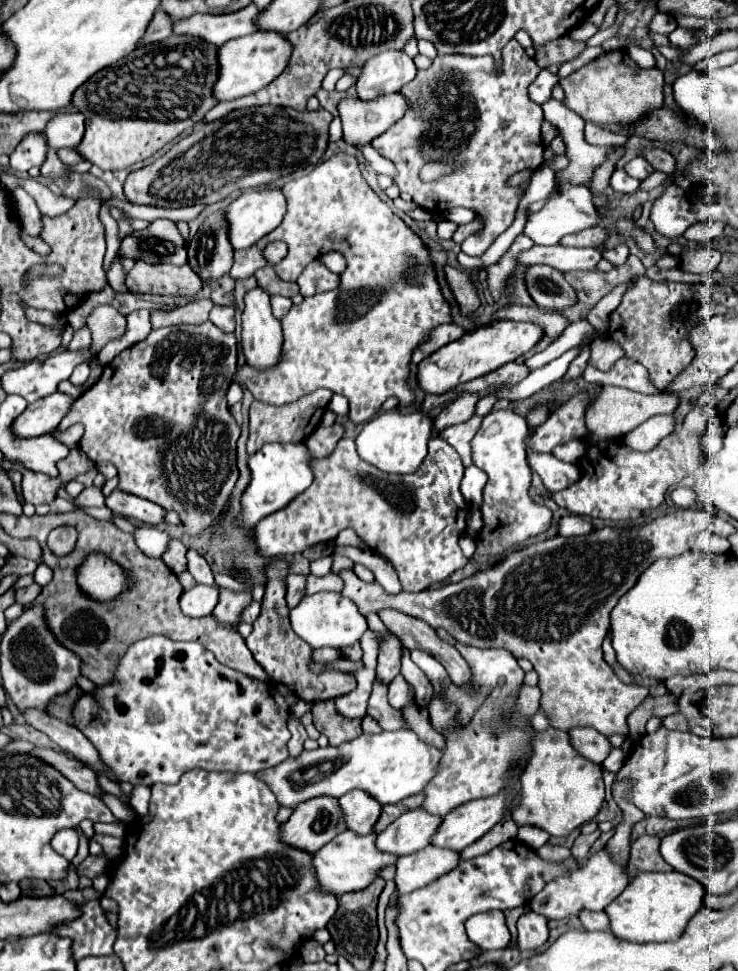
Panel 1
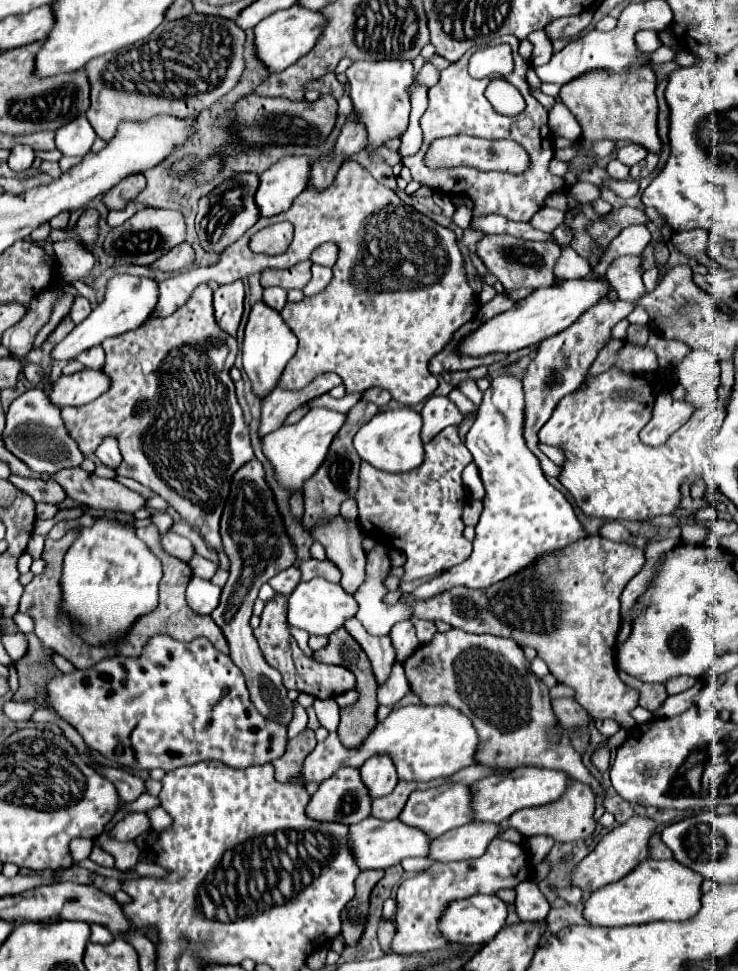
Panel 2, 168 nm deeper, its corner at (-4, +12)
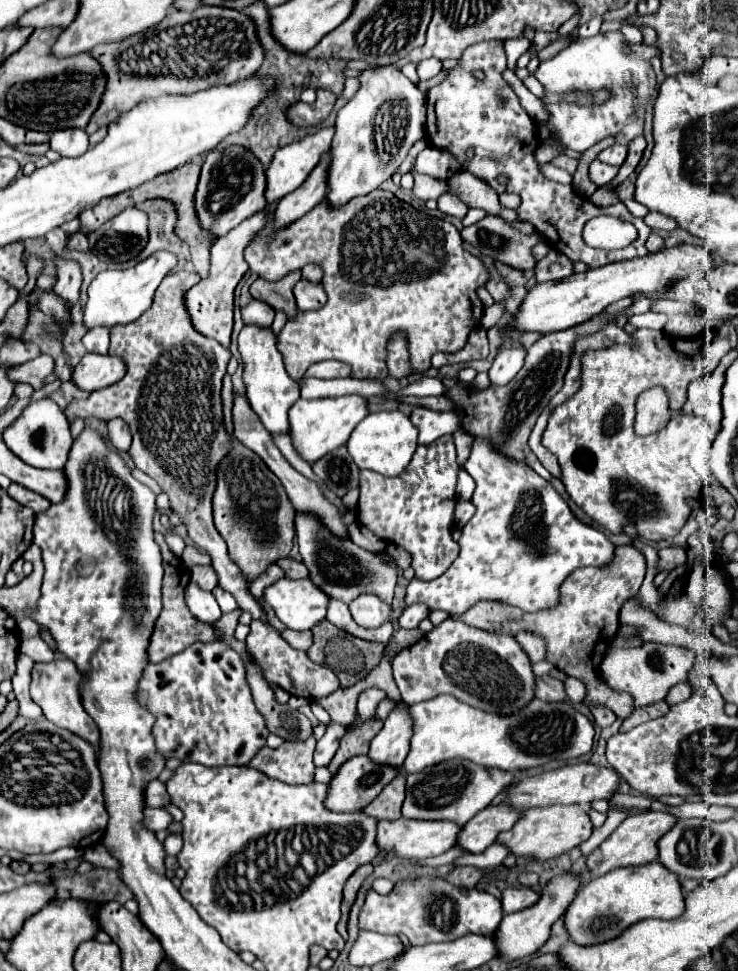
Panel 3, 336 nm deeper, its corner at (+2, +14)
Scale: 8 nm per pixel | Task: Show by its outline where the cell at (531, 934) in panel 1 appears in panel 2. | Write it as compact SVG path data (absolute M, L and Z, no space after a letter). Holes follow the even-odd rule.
M526 880L520 882L516 886L516 914L520 916L520 920L530 920L530 922L538 922L544 920L550 912L550 904L544 898L544 894L538 890L536 882Z

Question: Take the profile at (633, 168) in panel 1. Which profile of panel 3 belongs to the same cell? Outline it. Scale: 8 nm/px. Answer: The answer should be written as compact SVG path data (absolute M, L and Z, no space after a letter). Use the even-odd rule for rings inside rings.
M612 144L608 146L606 150L602 150L598 154L598 158L606 164L612 164L612 166L620 166L624 160L626 160L626 154L628 154L628 146L622 146L622 144Z

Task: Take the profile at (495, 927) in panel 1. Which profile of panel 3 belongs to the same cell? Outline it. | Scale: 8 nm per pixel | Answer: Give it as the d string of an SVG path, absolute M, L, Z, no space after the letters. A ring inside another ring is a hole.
M422 876L418 880L400 882L388 896L380 896L374 890L368 892L364 908L360 912L360 928L378 934L406 934L410 944L446 942L466 934L492 936L502 920L500 900L488 892L454 890L438 876Z

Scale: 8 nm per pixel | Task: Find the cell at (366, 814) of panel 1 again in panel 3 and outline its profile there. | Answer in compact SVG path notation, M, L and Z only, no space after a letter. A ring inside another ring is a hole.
M398 704L390 716L384 720L384 728L374 736L374 740L370 742L370 750L368 750L368 758L376 764L384 764L384 766L392 766L392 768L400 768L404 758L406 758L406 750L410 746L410 716L406 714L406 704Z

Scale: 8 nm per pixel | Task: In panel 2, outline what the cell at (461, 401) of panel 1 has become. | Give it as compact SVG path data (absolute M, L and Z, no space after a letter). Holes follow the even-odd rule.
M430 396L422 408L422 442L430 442L446 426L458 426L464 416L446 396Z

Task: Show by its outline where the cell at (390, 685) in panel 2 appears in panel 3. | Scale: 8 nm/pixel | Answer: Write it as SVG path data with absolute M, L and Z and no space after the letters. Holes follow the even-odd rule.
M368 688L358 698L358 714L362 718L372 718L376 714L376 706L386 698L386 692L380 688Z

